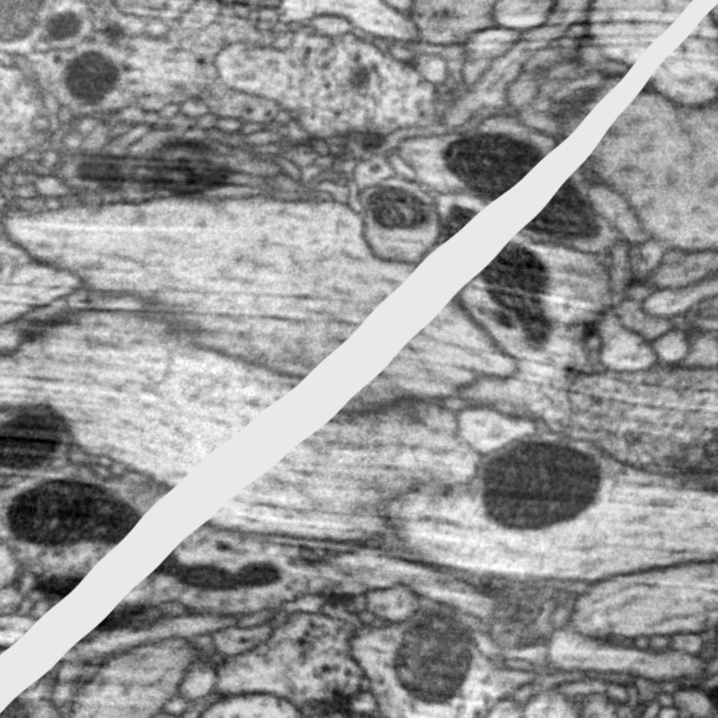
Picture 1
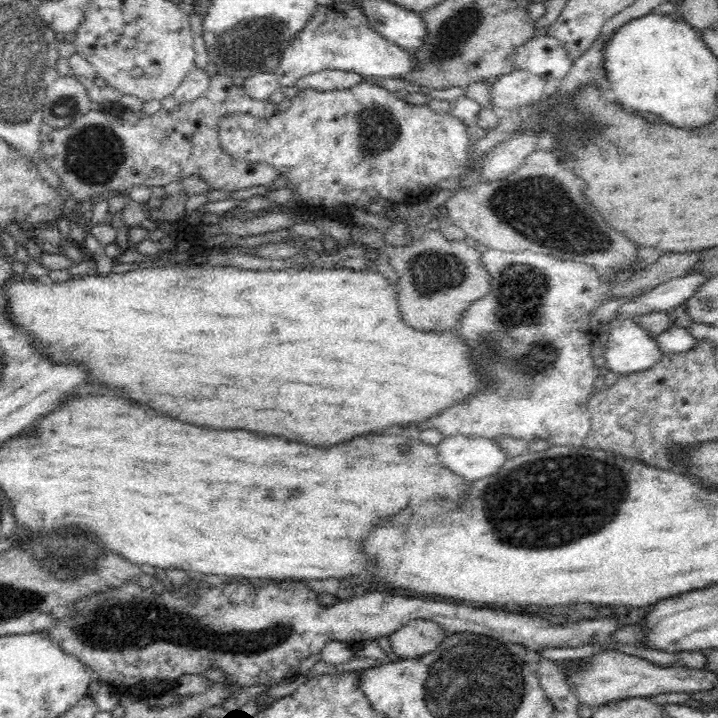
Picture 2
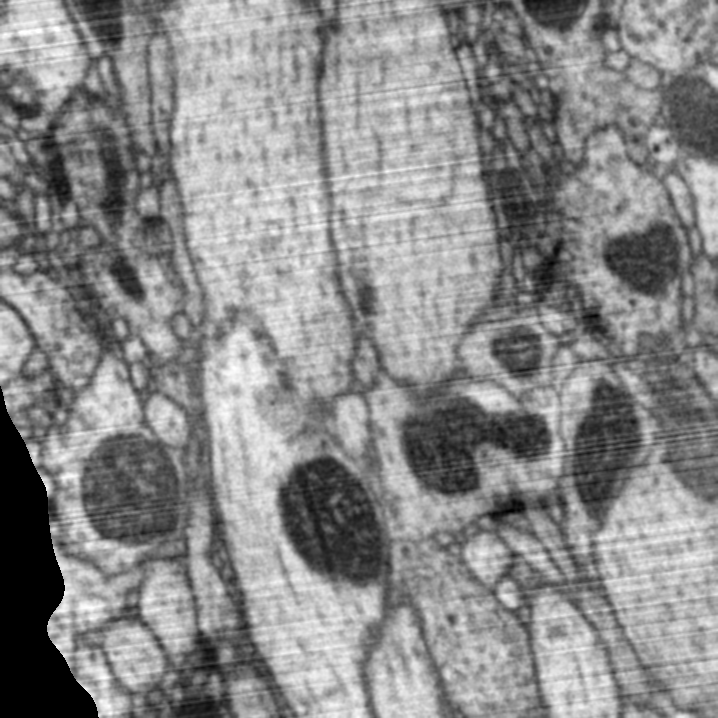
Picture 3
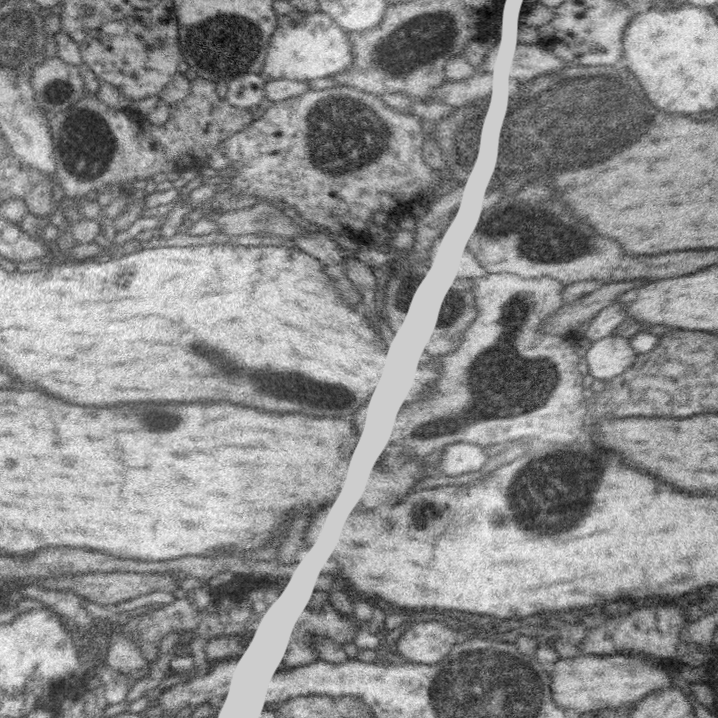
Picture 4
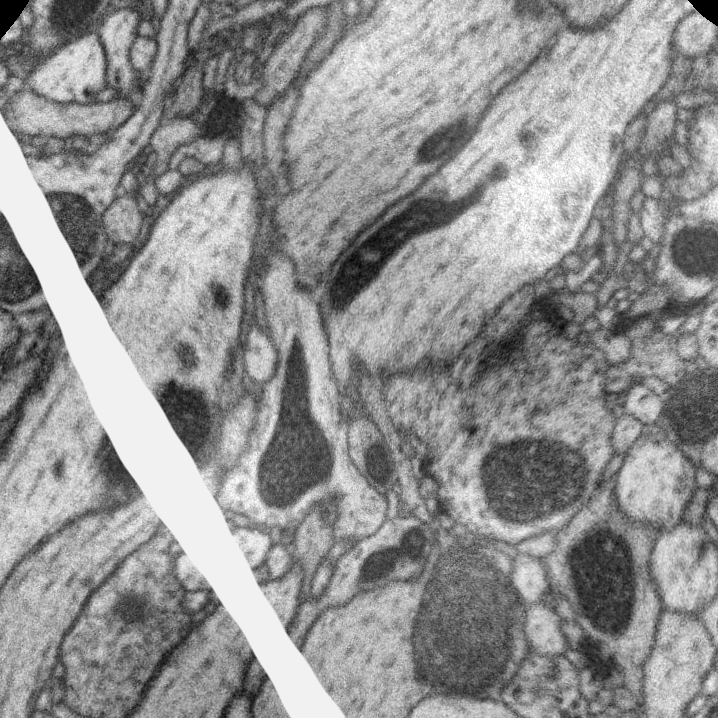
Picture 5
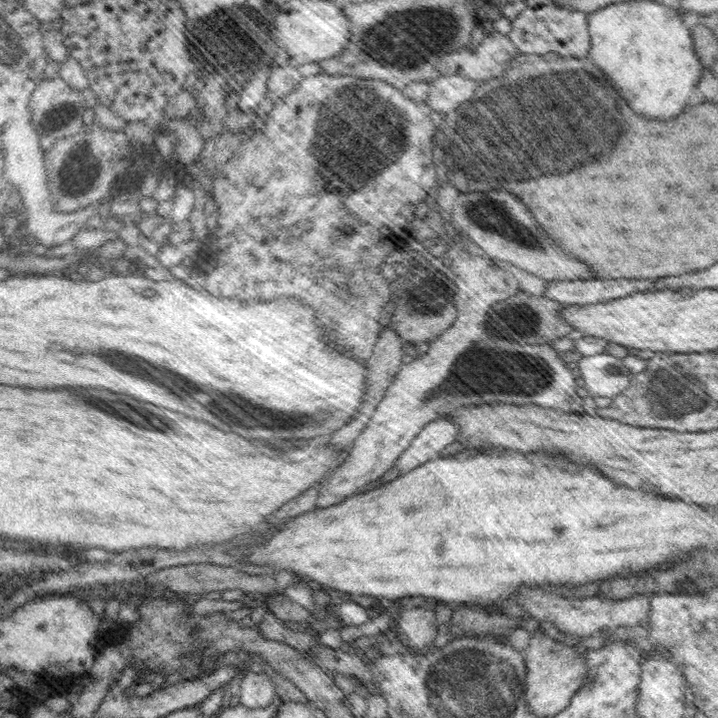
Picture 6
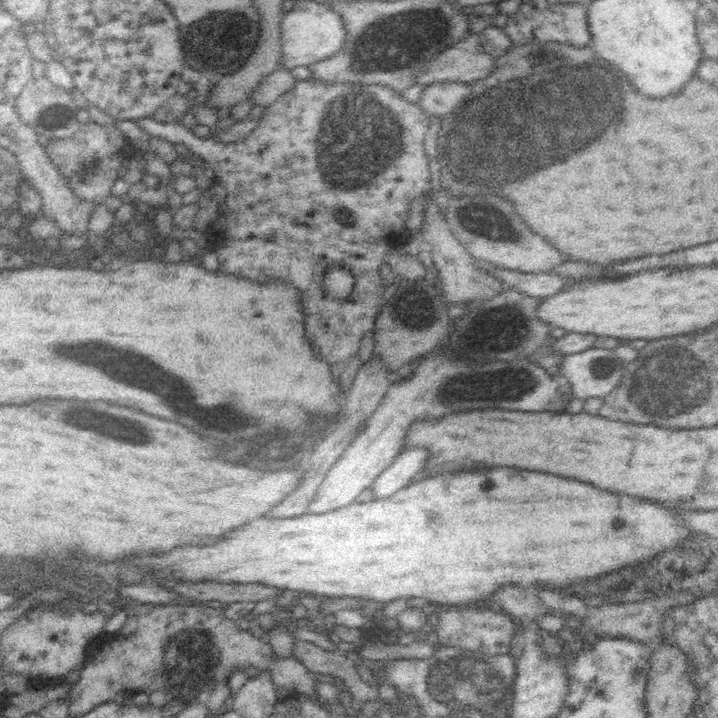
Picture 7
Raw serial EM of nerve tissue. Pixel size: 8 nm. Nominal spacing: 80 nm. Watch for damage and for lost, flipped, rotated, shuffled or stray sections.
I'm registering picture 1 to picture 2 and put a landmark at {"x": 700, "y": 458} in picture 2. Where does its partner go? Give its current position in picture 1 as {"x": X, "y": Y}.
{"x": 658, "y": 460}

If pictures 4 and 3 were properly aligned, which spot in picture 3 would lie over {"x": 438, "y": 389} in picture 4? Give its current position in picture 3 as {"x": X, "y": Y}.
{"x": 416, "y": 363}

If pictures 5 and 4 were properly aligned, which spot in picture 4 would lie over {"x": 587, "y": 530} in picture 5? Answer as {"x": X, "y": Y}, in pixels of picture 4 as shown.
{"x": 367, "y": 77}

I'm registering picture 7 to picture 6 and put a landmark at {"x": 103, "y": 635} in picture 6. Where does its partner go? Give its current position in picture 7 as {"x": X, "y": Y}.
{"x": 96, "y": 644}

